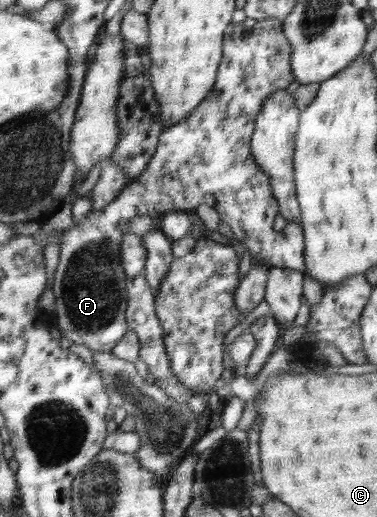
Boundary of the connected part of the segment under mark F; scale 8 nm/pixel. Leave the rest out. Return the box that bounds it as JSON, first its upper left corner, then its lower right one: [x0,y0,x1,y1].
[52,19,305,351]

